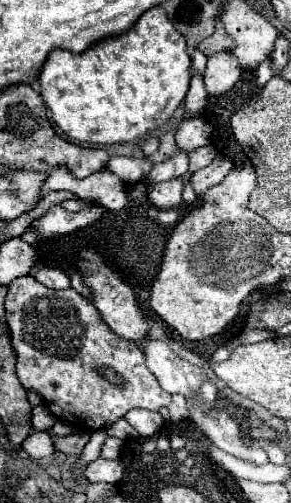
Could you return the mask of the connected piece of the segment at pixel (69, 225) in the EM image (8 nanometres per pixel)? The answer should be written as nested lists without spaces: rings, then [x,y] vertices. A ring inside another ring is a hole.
[[[87,204],[81,212],[67,212],[61,206],[53,206],[45,216],[41,216],[33,222],[33,228],[43,238],[51,238],[57,234],[77,232],[85,226],[91,226],[93,222],[97,222],[101,218],[103,218],[103,210],[93,204]]]

